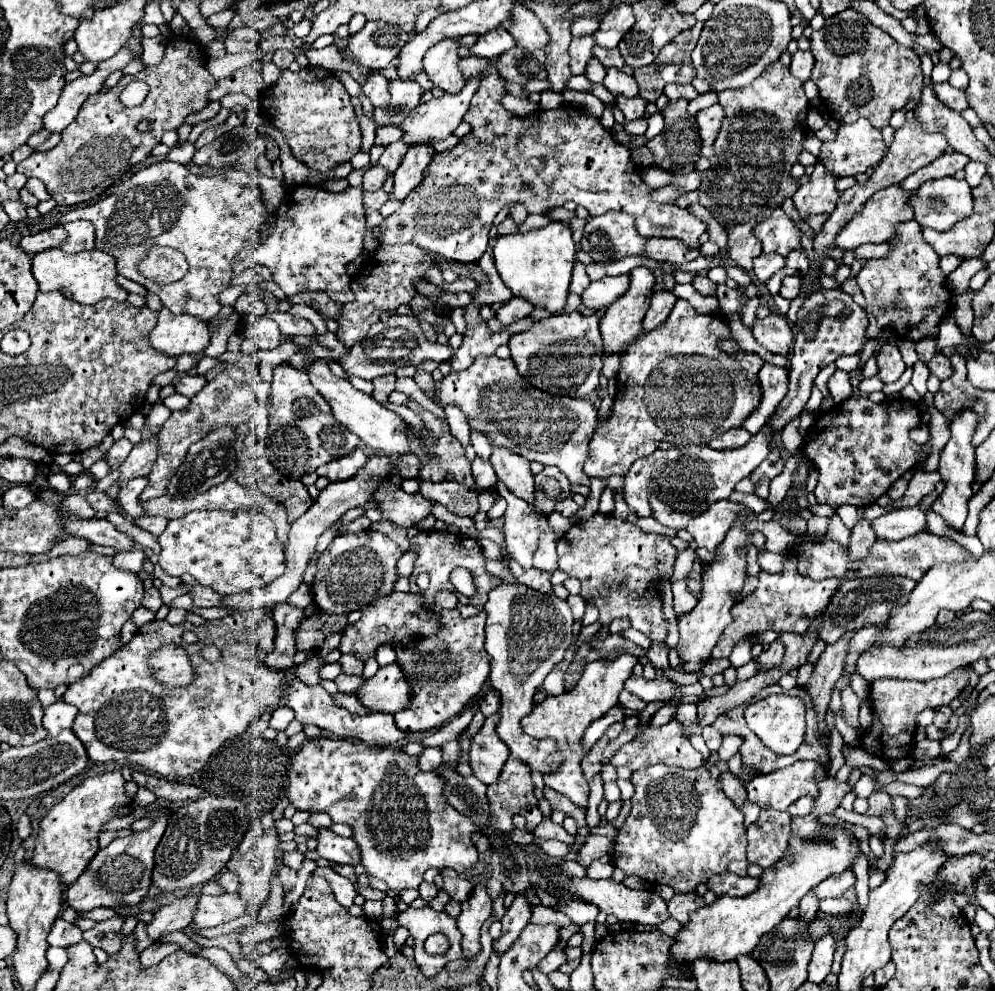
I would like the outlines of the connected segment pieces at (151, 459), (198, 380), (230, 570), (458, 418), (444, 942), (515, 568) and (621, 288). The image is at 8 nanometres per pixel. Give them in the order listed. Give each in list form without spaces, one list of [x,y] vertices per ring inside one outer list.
[[[155,436],[139,442],[133,446],[129,458],[123,462],[121,470],[121,480],[131,480],[131,478],[139,478],[139,476],[147,476],[151,472],[151,466],[157,460],[157,440]]]
[[[181,374],[175,382],[175,388],[179,394],[187,396],[187,398],[193,398],[197,392],[201,392],[201,388],[207,384],[205,376],[191,376],[191,374]]]
[[[189,512],[167,524],[159,544],[159,566],[167,574],[191,574],[221,596],[263,588],[285,572],[283,544],[275,536],[275,524],[259,512]]]
[[[445,406],[445,416],[447,416],[447,424],[449,424],[453,436],[457,440],[461,440],[463,448],[469,448],[471,446],[471,430],[469,430],[465,414],[455,406]]]
[[[437,933],[426,940],[424,947],[428,954],[444,954],[449,948],[449,942],[445,935]]]
[[[509,560],[509,566],[511,566],[511,574],[521,582],[525,584],[527,588],[533,588],[537,592],[543,592],[543,594],[553,594],[553,586],[551,586],[551,574],[547,572],[539,572],[537,568],[523,568],[517,560]]]
[[[629,274],[623,276],[605,276],[597,282],[591,282],[583,294],[583,304],[591,310],[607,308],[629,288]]]

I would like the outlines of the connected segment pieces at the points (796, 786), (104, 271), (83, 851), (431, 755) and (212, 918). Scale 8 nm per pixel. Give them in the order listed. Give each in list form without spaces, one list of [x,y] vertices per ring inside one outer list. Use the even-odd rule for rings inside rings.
[[[795,762],[779,772],[753,778],[745,788],[749,800],[759,808],[787,810],[801,796],[815,796],[819,792],[819,776],[823,776],[819,762]]]
[[[49,248],[33,256],[33,276],[39,282],[41,292],[61,290],[65,296],[73,298],[79,304],[95,304],[103,298],[113,300],[127,300],[129,292],[123,290],[117,284],[117,270],[115,270],[115,258],[101,252],[101,250],[89,250],[79,254],[63,254],[61,248]]]
[[[105,772],[91,778],[85,778],[79,786],[75,786],[57,806],[49,810],[49,814],[43,818],[43,824],[39,828],[39,836],[35,842],[35,850],[31,856],[31,864],[47,870],[59,872],[63,884],[73,884],[83,870],[89,866],[91,858],[97,854],[99,844],[99,832],[105,822],[109,822],[111,808],[125,804],[129,806],[129,798],[125,796],[125,780],[121,772]]]
[[[435,746],[435,748],[425,748],[421,754],[419,754],[419,764],[423,766],[423,770],[435,770],[439,768],[439,764],[443,762],[441,758],[441,748]]]
[[[237,894],[201,896],[193,916],[193,924],[197,924],[199,930],[203,930],[239,916],[241,916],[241,898],[237,898]]]

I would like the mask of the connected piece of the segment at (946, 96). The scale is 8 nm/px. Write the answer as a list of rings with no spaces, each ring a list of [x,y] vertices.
[[[949,82],[943,84],[933,84],[933,92],[939,98],[939,102],[943,102],[947,108],[955,110],[955,112],[963,112],[965,108],[969,108],[965,92],[953,88]]]

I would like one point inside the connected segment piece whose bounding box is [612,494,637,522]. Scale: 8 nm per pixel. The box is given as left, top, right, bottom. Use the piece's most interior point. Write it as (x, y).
(622, 511)

